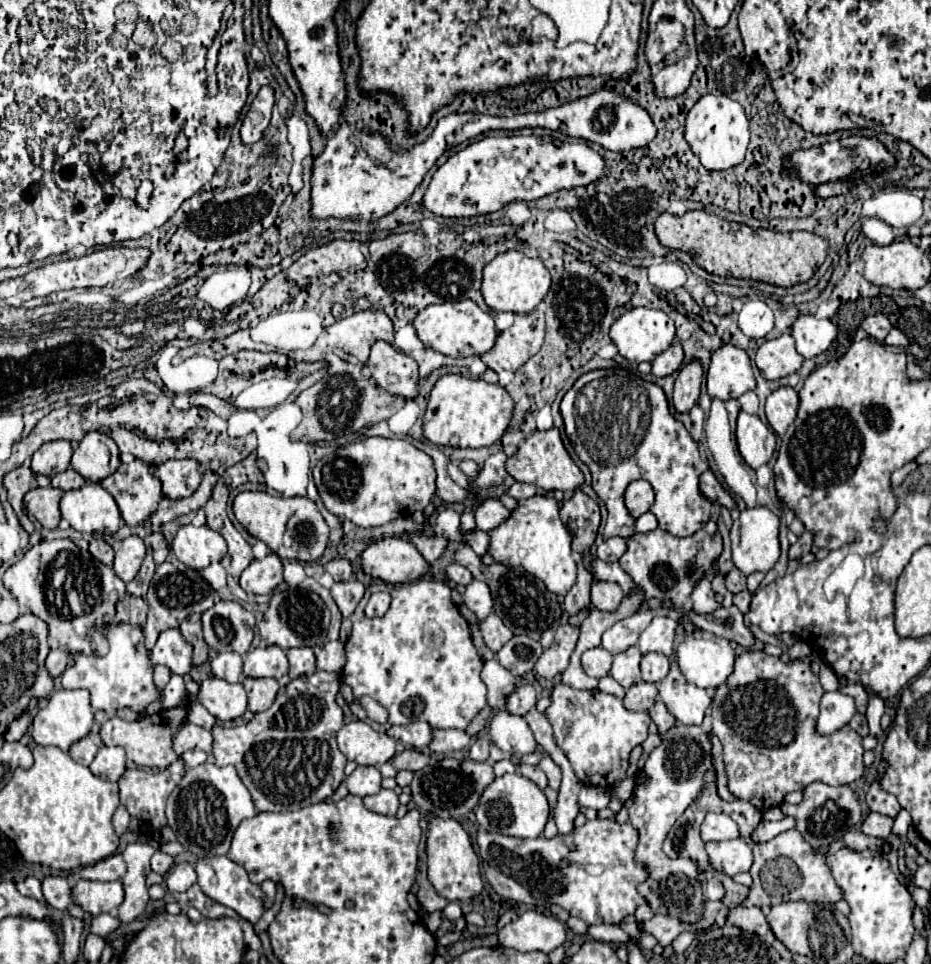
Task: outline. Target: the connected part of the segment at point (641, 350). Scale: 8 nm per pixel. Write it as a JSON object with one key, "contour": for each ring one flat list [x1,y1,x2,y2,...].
{"contour":[[632,308,624,312,620,318,614,320,610,326,610,338,618,346,620,356,624,356,630,362,650,362,660,352,664,352,672,340,674,340,674,324,672,318,668,318,664,312,654,308]]}

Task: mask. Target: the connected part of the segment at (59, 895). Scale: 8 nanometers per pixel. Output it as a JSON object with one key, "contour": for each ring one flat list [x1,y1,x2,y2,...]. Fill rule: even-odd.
{"contour":[[46,876,42,880,42,892,48,906,64,912,72,904,72,888,62,876]]}

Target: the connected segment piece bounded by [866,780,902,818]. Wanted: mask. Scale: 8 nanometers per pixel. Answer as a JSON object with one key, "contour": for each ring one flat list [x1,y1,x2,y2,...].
{"contour":[[874,780,868,794,866,794,866,804,870,806,872,812,878,812,878,814,884,814,884,816,890,816,890,818,896,818,898,812,900,812,900,804,896,800,896,796,884,792,878,782]]}

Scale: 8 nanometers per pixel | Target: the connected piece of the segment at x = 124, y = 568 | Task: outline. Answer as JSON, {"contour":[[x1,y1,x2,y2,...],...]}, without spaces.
{"contour":[[128,536,122,540,120,550,116,550,116,558,114,558,114,572,120,580,130,582,136,572,140,570,140,564,144,560,146,548,140,536]]}

